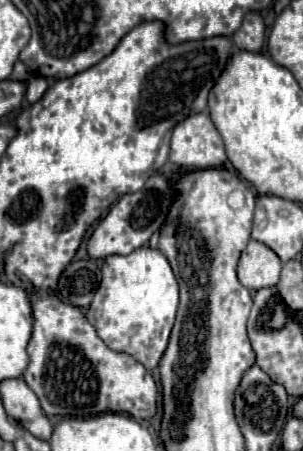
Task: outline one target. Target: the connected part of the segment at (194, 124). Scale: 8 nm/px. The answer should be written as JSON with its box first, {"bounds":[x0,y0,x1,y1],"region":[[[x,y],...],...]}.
{"bounds":[169,113,227,169],"region":[[[195,113],[173,129],[169,161],[185,169],[221,167],[227,155],[207,113]]]}

